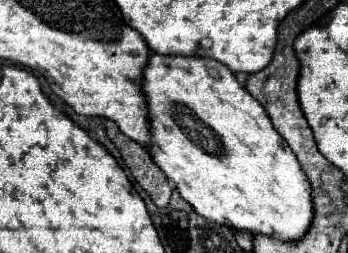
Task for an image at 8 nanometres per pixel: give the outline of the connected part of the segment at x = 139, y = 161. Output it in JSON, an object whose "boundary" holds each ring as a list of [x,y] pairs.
{"boundary":[[[106,121],[106,133],[110,141],[116,145],[116,149],[120,149],[122,159],[128,165],[132,177],[138,181],[138,185],[152,197],[152,201],[158,207],[166,207],[172,195],[172,187],[166,175],[160,171],[160,167],[152,163],[154,159],[150,151],[138,145],[136,141],[130,141],[126,135],[122,135],[122,131],[114,121]]]}

